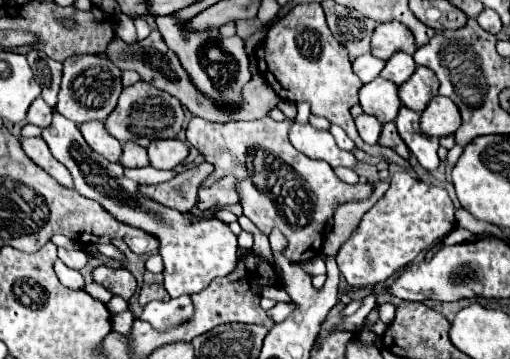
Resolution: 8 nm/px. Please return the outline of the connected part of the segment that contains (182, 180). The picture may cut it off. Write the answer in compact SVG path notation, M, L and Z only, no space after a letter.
M200 163L184 173L180 173L178 177L174 177L168 183L160 183L160 185L144 185L138 187L142 195L148 195L152 201L170 207L170 209L178 209L178 211L190 211L196 201L198 201L198 187L200 181L212 171L210 163Z

